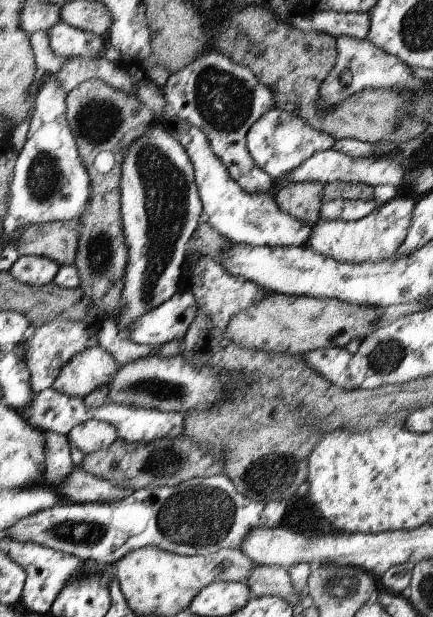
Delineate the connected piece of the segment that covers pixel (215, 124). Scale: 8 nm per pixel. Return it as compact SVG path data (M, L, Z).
M211 48L191 65L170 75L165 88L165 99L171 115L199 127L207 135L213 153L219 157L242 191L257 195L276 191L270 175L255 165L247 149L246 135L249 129L269 109L276 107L273 91L259 83L249 67L239 65Z

